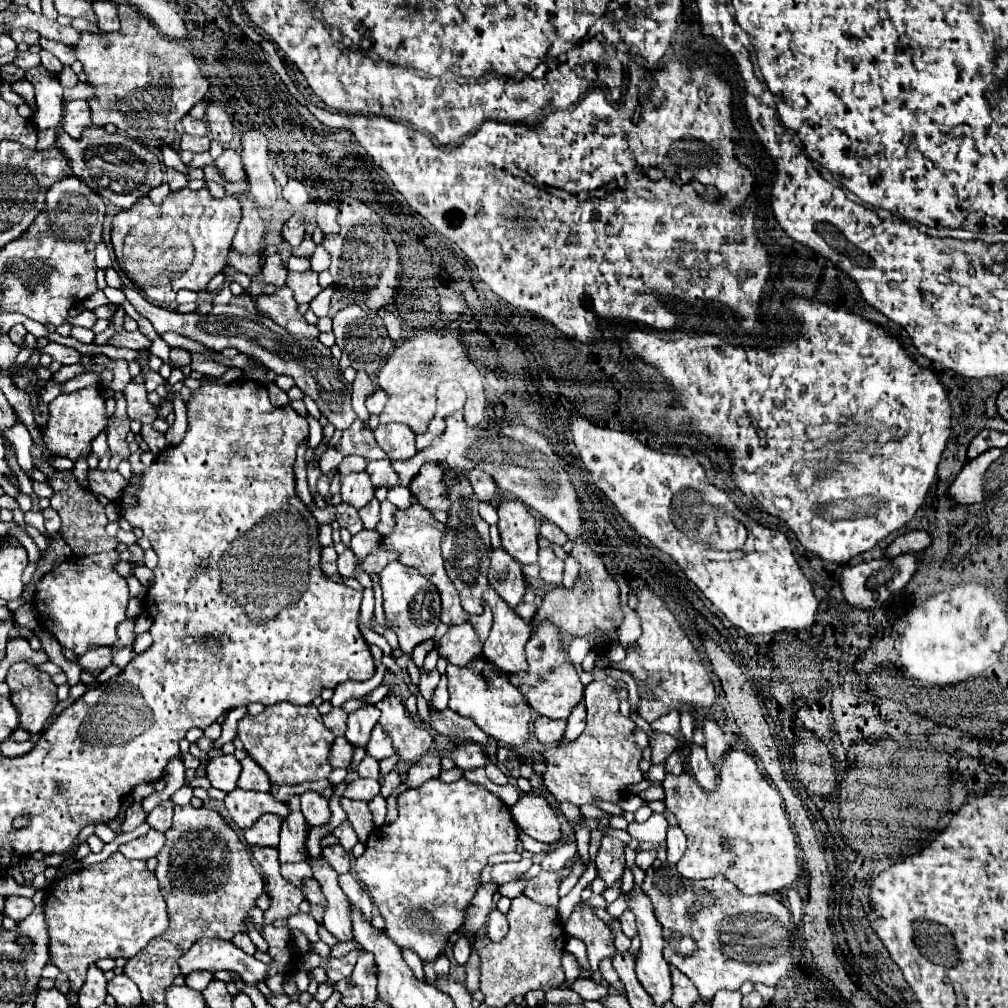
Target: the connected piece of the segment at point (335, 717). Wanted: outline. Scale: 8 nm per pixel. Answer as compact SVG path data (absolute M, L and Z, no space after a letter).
M334 707L328 715L324 715L324 725L334 731L334 735L344 735L348 713L342 707Z

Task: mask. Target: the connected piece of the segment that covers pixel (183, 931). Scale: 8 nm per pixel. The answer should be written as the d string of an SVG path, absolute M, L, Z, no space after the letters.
M192 805L174 807L174 823L166 831L166 843L158 853L156 877L168 903L170 925L124 965L124 975L138 985L144 1003L164 1001L166 987L180 973L178 959L194 941L202 937L230 941L236 933L248 933L244 919L250 919L250 909L256 907L256 899L266 887L248 847L226 819L214 809L194 809Z

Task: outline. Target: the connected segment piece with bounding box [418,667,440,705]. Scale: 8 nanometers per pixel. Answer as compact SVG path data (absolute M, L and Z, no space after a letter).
M420 667L418 689L420 689L422 697L428 701L428 705L432 703L432 693L438 687L438 681L440 681L440 673L438 671L424 671L424 667Z

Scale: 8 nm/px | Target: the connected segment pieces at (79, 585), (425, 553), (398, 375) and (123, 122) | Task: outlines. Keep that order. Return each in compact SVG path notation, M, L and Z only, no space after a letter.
M118 551L70 557L46 573L36 587L34 607L40 623L54 633L62 647L72 649L76 655L86 653L86 649L114 645L114 641L118 641L116 627L126 619L130 595L126 579L114 569L116 559L120 559Z
M412 505L406 511L396 511L396 527L384 539L384 545L390 551L398 551L400 553L400 563L410 565L410 567L416 567L424 577L428 577L430 581L434 581L434 585L438 587L438 591L442 595L442 615L440 615L440 621L442 623L456 625L456 623L472 621L474 623L474 629L480 635L480 639L486 641L486 637L490 633L490 627L492 627L492 615L490 615L490 611L488 611L488 615L470 615L470 613L466 613L462 609L458 591L456 591L454 583L450 581L450 577L448 577L448 573L444 569L444 559L442 559L442 553L440 553L440 537L442 537L442 531L444 531L444 525L440 521L436 521L434 515L428 509L424 509L422 505Z
M422 329L400 347L394 349L382 371L378 373L378 385L388 393L388 403L380 413L380 423L398 421L408 425L414 433L424 433L434 417L436 387L446 379L458 379L468 395L464 406L464 419L468 425L480 425L486 413L486 397L482 387L482 375L478 367L468 359L462 341L442 329Z
M120 3L118 15L122 23L118 33L82 33L74 47L76 59L84 65L84 73L88 75L88 83L96 87L94 99L88 101L92 121L98 127L114 123L122 135L148 141L152 147L172 145L176 121L204 99L210 85L196 65L196 57L182 41L162 37L156 25L130 5Z

